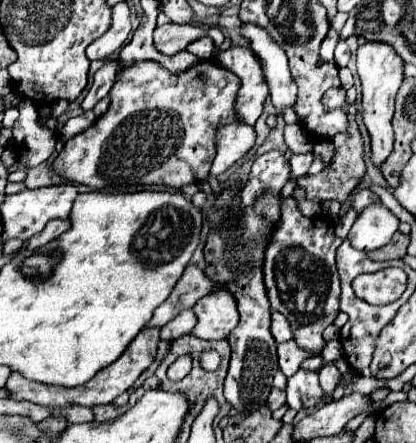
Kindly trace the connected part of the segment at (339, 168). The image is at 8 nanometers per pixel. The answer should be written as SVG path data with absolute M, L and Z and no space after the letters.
M342 88L328 90L324 94L324 98L322 98L322 104L324 104L326 110L344 108L346 114L348 114L348 130L336 134L334 140L332 140L332 144L336 146L334 162L328 168L324 168L320 174L316 174L316 176L302 176L302 178L298 178L298 186L306 190L306 200L316 200L316 202L338 200L338 202L344 202L350 196L350 192L358 186L358 182L362 180L362 176L366 172L366 164L362 160L364 146L362 146L362 138L360 138L358 126L356 126L356 108L354 108L354 104L348 104L346 102L346 92Z

